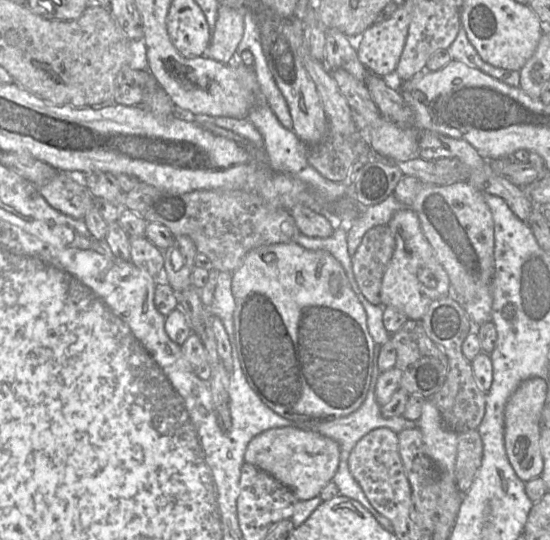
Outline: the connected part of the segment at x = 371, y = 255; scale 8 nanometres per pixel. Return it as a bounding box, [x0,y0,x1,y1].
[352,225,396,305]

